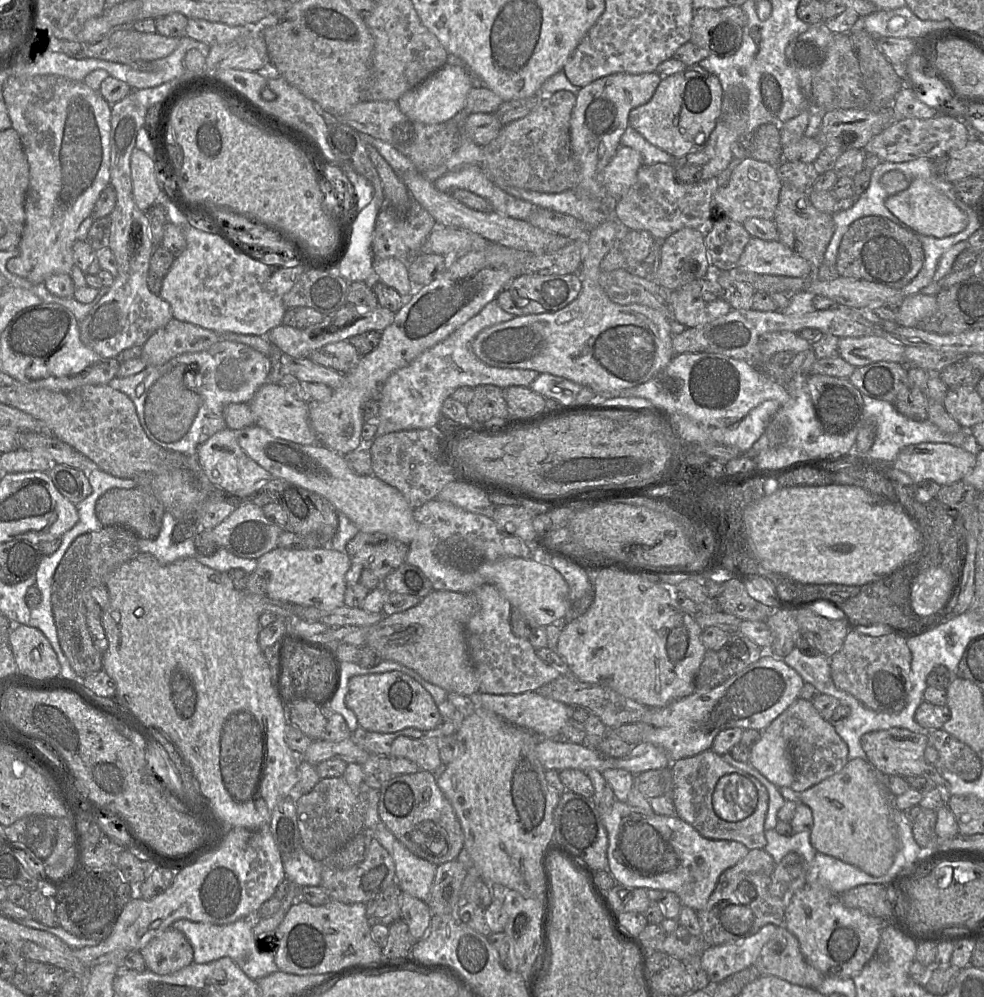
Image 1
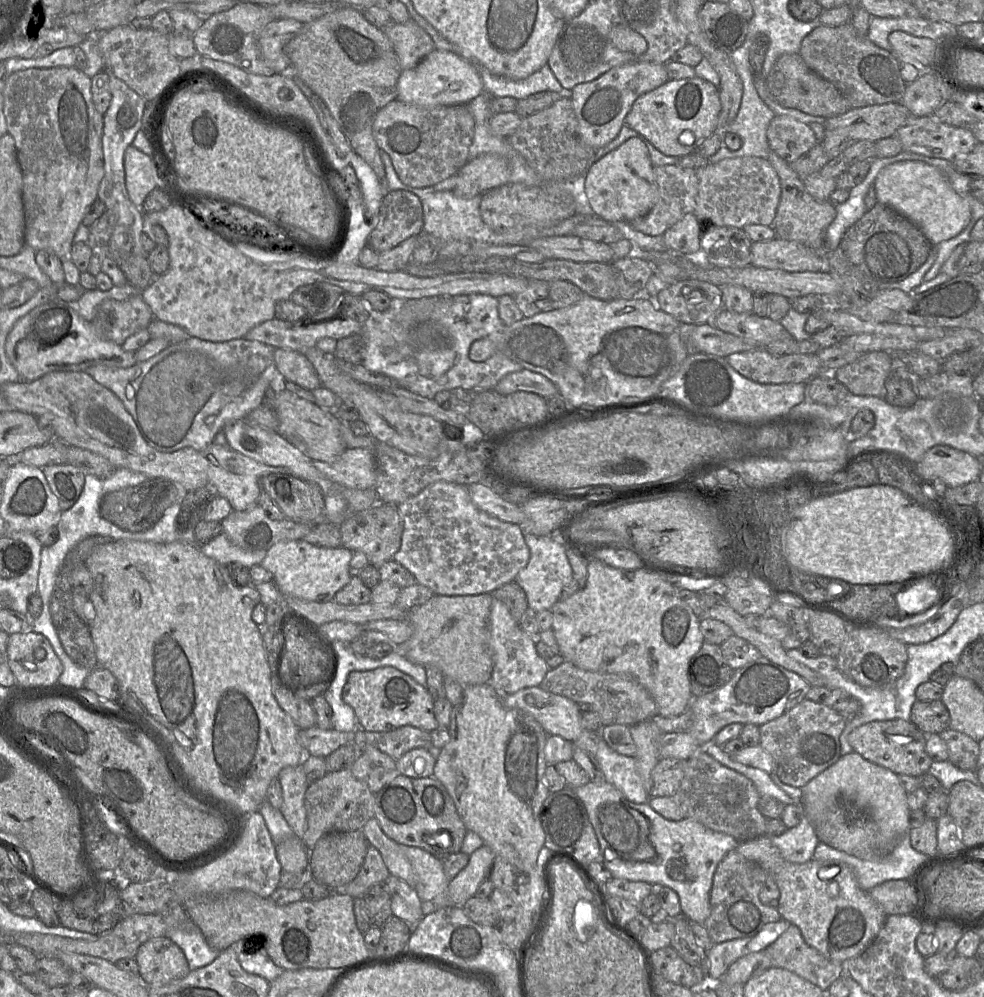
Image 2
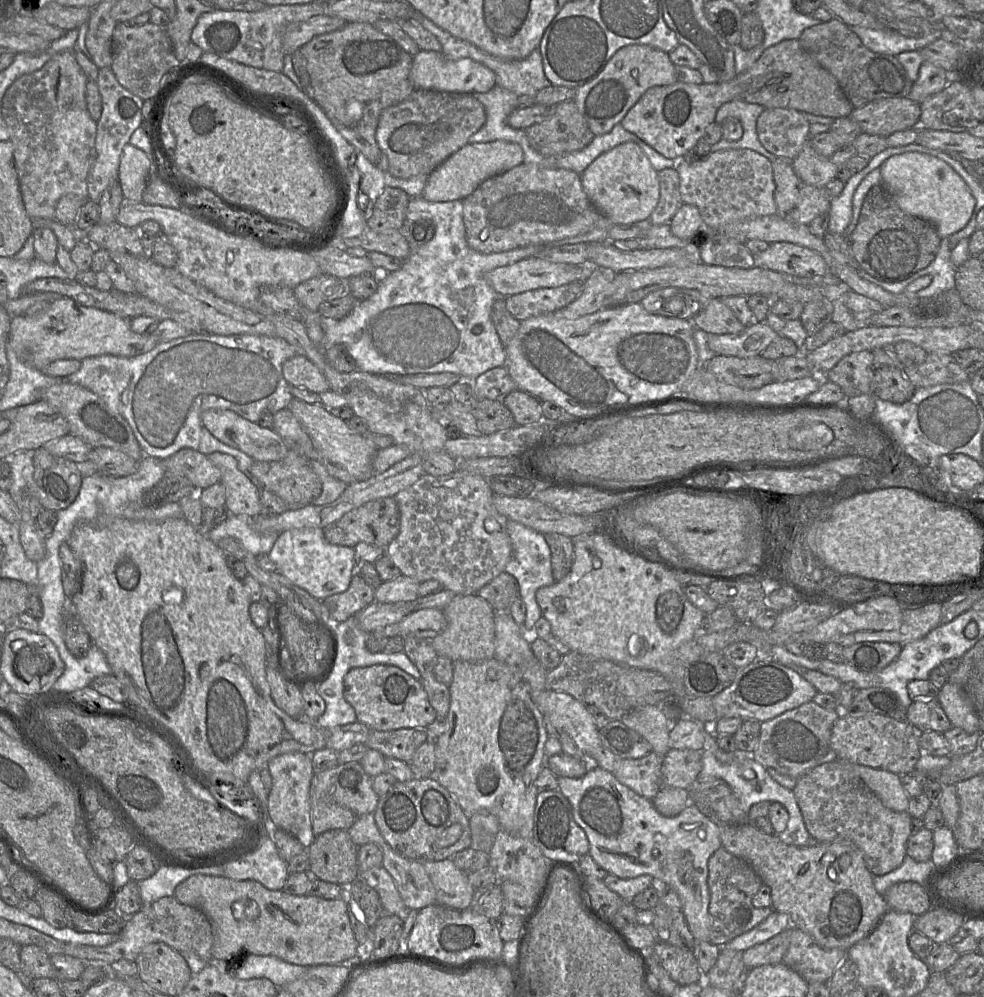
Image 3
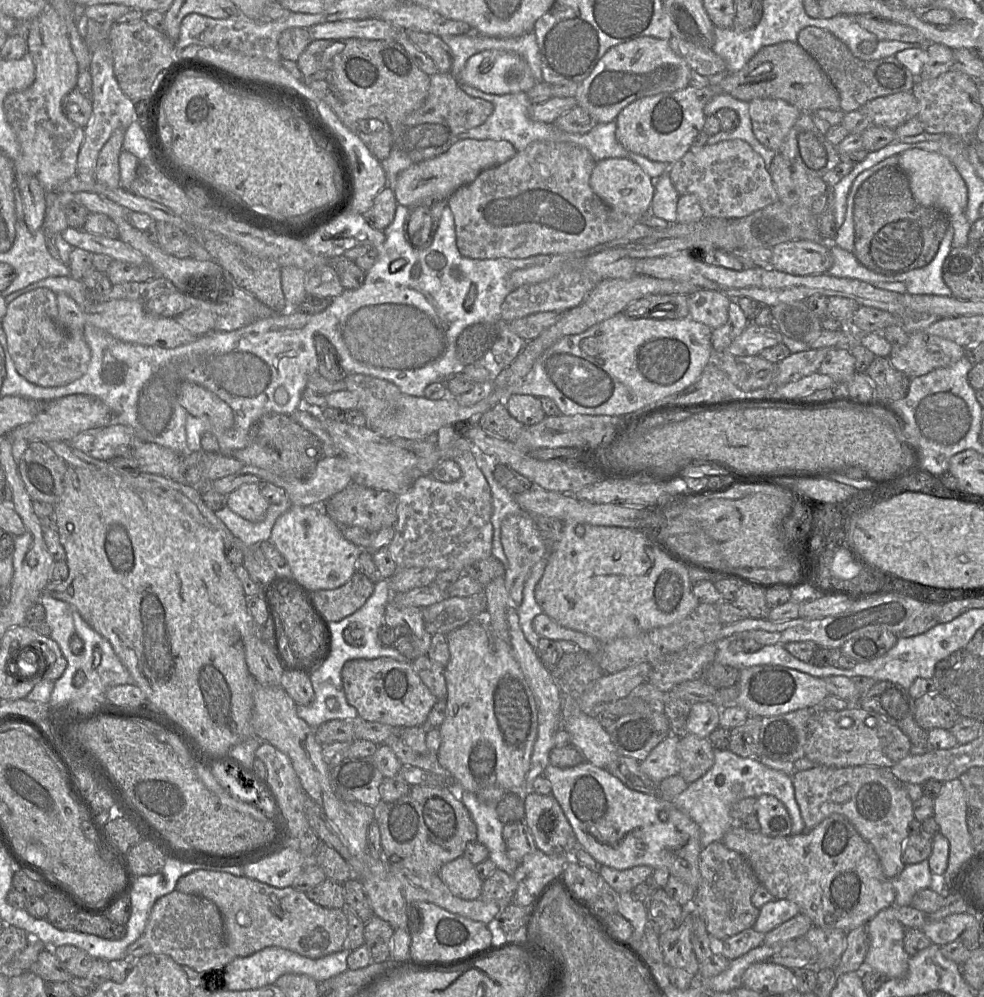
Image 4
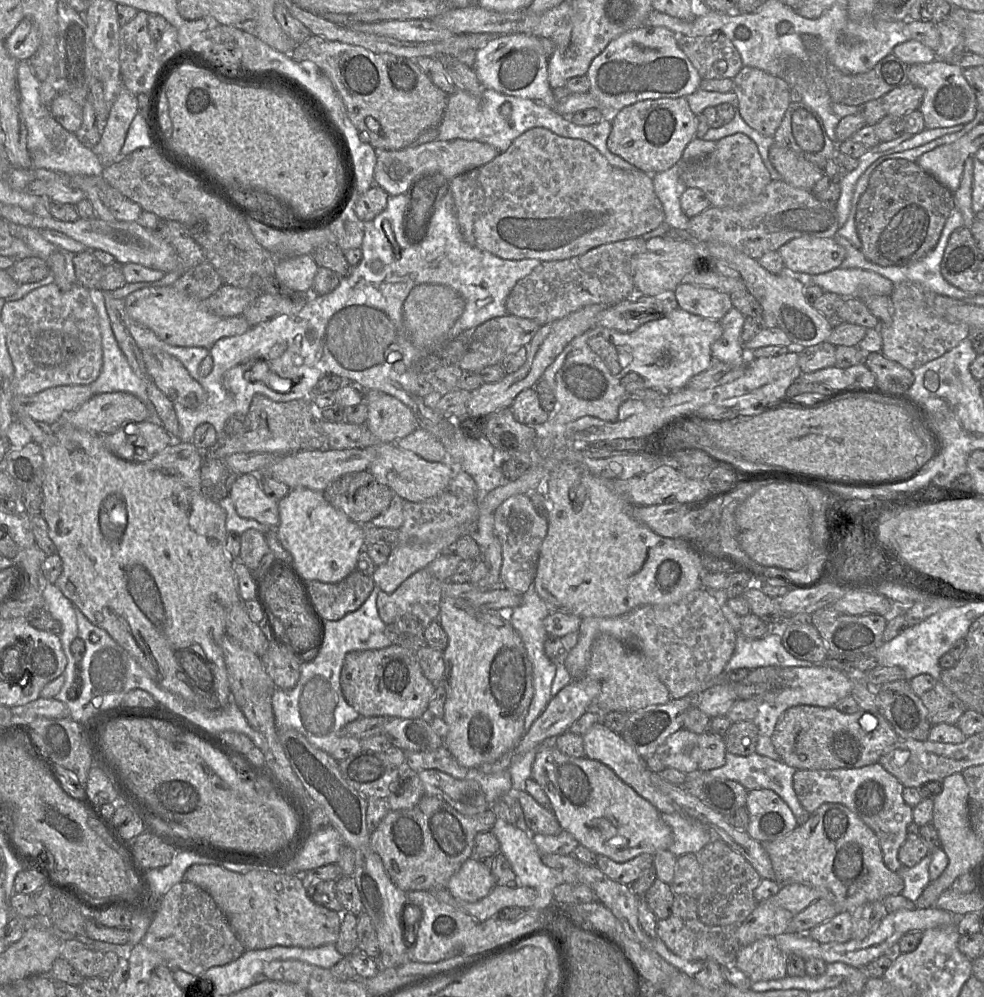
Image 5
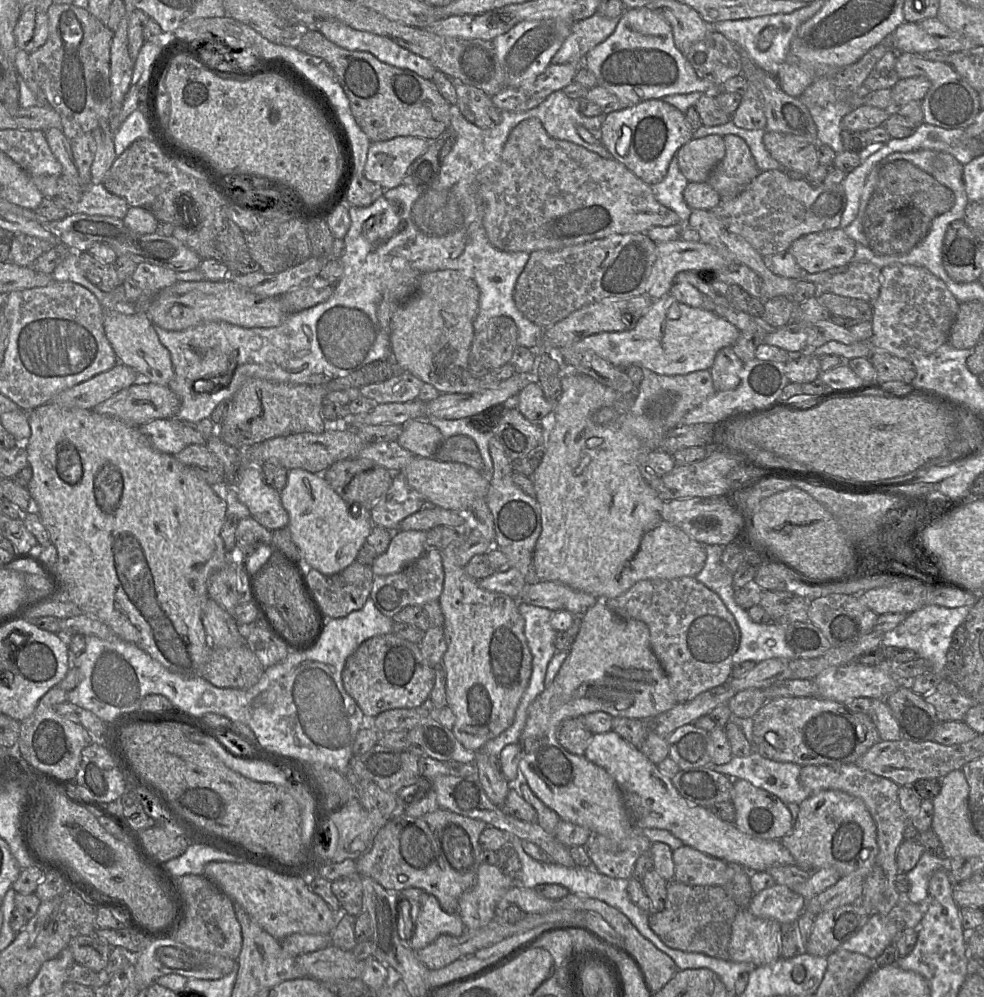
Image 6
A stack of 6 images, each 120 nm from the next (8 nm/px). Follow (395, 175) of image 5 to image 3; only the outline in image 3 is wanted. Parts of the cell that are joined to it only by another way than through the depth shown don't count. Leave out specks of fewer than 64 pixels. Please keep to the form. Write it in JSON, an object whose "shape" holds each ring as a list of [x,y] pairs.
{"shape":[[[503,140],[467,143],[427,176],[421,197],[430,202],[463,201],[485,180],[502,174],[522,163],[523,151],[517,143]]]}

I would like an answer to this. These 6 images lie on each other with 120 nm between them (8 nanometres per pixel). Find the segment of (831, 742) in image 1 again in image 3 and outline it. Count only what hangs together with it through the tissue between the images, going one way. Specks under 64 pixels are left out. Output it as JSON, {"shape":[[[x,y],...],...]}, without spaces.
{"shape":[[[810,701],[771,720],[761,722],[759,741],[751,756],[766,769],[773,768],[781,774],[797,779],[820,765],[820,759],[823,756],[833,753],[829,746],[831,730],[841,714],[842,711],[839,709],[828,710]]]}

